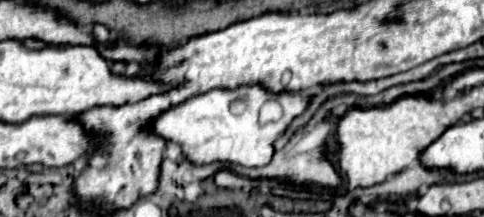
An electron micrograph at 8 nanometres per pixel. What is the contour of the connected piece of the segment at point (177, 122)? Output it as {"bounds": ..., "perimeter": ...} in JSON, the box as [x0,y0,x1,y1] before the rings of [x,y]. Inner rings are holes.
{"bounds":[154,86,308,166],"perimeter":[[[240,86],[236,90],[210,90],[166,110],[166,114],[162,114],[154,122],[154,130],[168,142],[180,144],[184,156],[194,164],[210,164],[220,160],[236,162],[242,166],[264,166],[274,154],[272,142],[280,134],[284,134],[288,124],[298,114],[304,112],[306,104],[308,96],[304,94],[270,94],[260,86]],[[270,98],[282,104],[282,118],[278,122],[262,126],[258,122],[260,106]]]}

